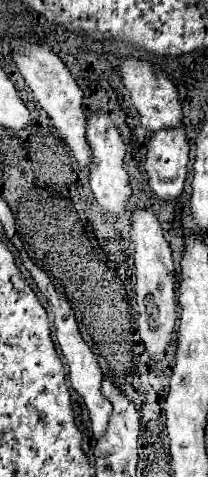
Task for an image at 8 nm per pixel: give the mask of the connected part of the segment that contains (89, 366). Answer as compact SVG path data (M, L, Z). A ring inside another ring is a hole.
M20 253L20 261L22 265L30 271L36 287L42 291L42 295L46 295L48 299L48 305L50 305L50 311L54 313L54 325L56 325L56 339L60 343L60 349L66 357L66 363L68 363L68 369L70 369L70 383L74 387L74 391L84 399L88 411L90 411L90 419L92 419L92 429L94 429L94 439L102 439L106 429L108 429L108 423L110 423L110 415L112 415L112 403L102 395L102 371L98 367L98 361L96 361L96 355L90 351L90 347L84 343L80 331L78 331L78 323L76 323L76 317L74 317L74 311L68 303L68 299L54 287L52 279L48 277L48 273L44 273L30 257L28 253Z

